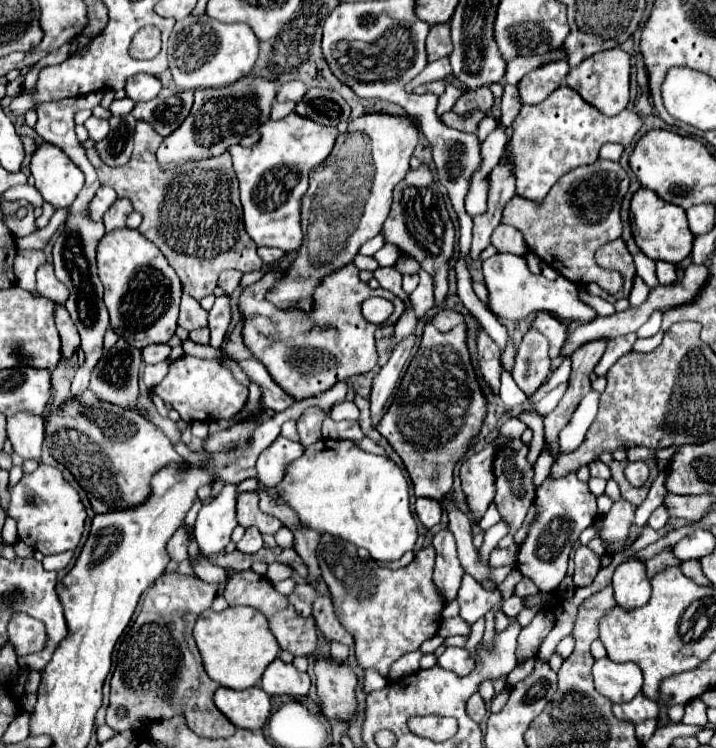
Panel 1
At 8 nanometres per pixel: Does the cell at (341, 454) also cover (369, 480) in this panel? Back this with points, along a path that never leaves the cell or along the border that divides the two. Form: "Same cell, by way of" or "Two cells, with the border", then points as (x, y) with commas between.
Same cell, by way of (360, 461)

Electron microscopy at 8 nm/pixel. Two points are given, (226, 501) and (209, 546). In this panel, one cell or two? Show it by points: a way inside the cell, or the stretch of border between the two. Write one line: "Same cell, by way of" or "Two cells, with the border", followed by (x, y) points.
Same cell, by way of (216, 524)

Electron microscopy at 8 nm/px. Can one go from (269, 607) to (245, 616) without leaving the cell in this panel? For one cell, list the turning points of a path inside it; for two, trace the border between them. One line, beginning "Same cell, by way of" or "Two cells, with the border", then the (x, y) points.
Two cells, with the border (229, 606), (253, 607), (262, 613), (268, 622), (268, 629), (276, 638), (281, 650)

